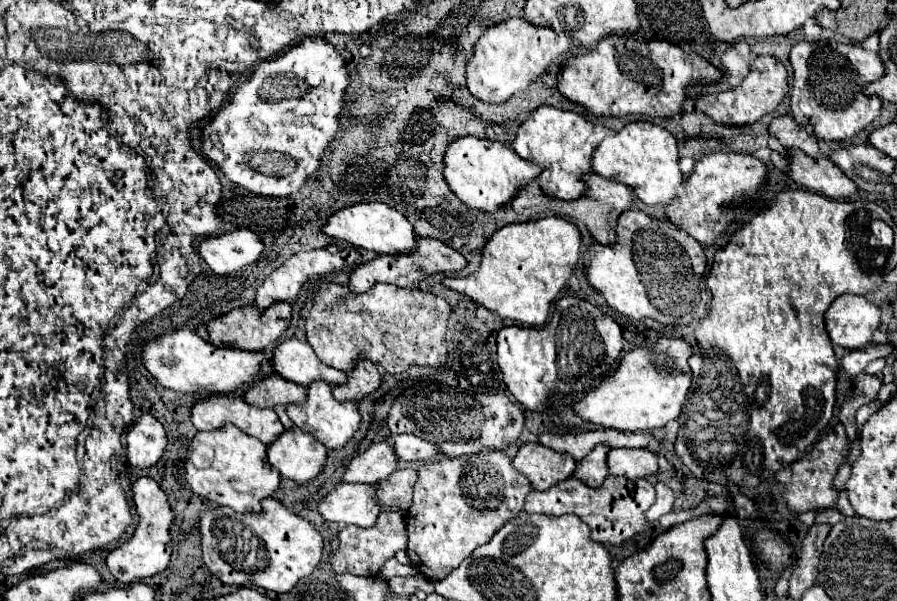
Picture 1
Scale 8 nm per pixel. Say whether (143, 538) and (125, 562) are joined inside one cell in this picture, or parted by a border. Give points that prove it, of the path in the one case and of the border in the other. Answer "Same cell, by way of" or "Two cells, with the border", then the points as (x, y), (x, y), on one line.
Same cell, by way of (126, 554)

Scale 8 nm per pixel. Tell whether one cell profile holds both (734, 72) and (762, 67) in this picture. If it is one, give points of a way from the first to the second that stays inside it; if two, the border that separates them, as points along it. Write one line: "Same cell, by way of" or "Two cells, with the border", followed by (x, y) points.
Two cells, with the border (699, 95), (726, 92), (742, 85), (744, 79), (746, 79), (746, 77), (751, 71), (751, 65), (755, 61), (755, 56)

